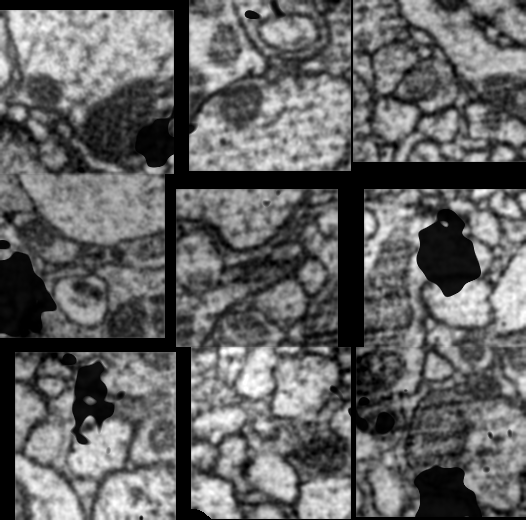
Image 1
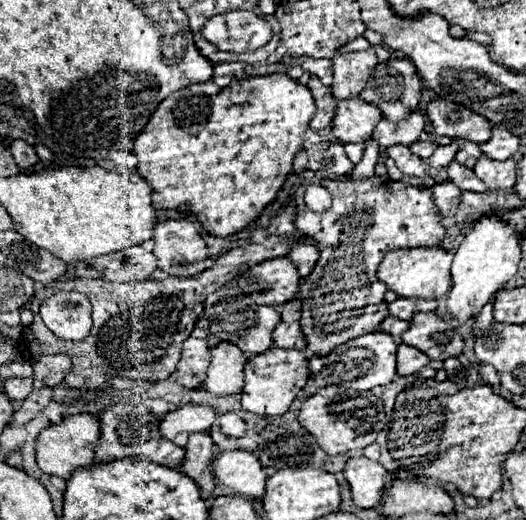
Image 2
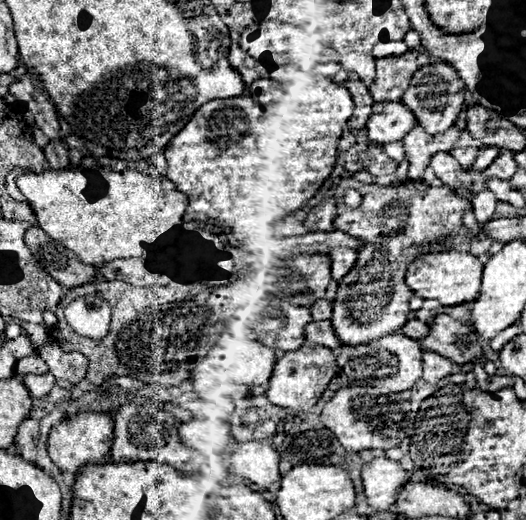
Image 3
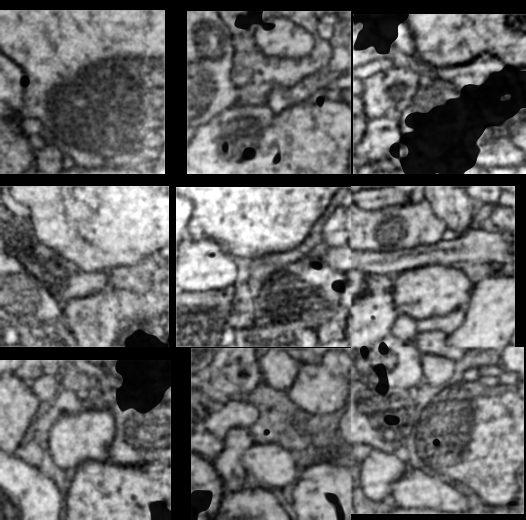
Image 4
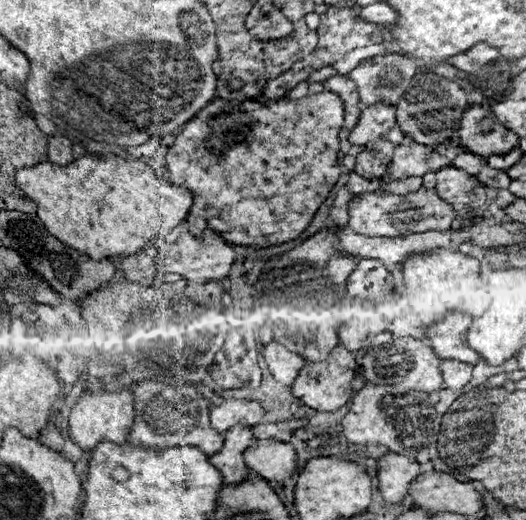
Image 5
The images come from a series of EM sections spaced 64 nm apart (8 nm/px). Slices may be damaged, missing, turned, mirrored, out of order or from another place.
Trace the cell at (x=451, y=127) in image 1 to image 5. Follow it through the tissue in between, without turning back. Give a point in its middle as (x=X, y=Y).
(x=413, y=160)

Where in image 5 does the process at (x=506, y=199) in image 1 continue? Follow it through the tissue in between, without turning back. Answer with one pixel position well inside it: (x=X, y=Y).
(x=521, y=212)

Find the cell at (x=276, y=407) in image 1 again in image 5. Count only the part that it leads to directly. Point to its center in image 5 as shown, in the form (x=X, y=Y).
(x=324, y=387)

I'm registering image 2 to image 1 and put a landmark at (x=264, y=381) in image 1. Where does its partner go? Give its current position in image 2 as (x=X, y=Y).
(x=228, y=379)

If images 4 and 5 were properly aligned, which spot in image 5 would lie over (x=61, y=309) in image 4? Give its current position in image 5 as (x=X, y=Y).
(x=67, y=298)

